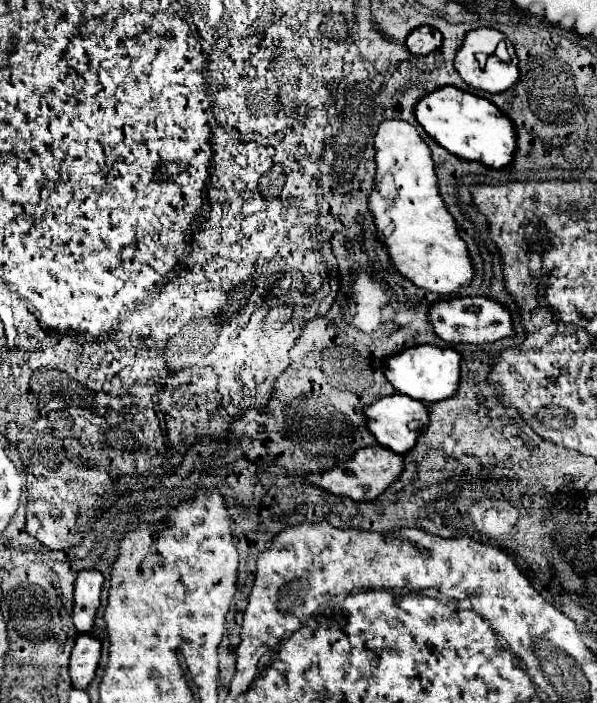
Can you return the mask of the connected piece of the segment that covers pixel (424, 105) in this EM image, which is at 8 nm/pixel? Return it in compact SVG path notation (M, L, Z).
M447 85L425 95L417 103L415 115L427 135L459 159L477 161L491 169L509 167L515 159L515 125L483 97Z

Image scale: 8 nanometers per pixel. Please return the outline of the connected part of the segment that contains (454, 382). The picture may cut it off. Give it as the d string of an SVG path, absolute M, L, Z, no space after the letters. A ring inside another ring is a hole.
M417 345L417 347L405 349L393 359L387 359L383 371L385 371L385 377L399 393L411 399L419 399L423 403L437 403L437 401L455 397L459 391L461 353L457 353L457 349L451 349L451 347L443 349L437 345Z

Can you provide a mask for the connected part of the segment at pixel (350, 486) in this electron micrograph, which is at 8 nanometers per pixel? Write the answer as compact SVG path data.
M373 445L357 449L351 461L343 467L335 467L321 475L307 475L307 483L315 483L335 495L345 495L355 501L375 501L387 487L391 487L391 483L399 481L401 473L403 473L403 457L393 453L391 449Z

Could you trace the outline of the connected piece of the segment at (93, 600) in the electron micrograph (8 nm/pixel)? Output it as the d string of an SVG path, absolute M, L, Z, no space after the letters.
M95 569L81 571L75 581L75 605L73 605L73 623L79 633L91 633L95 625L95 615L101 605L103 575Z

